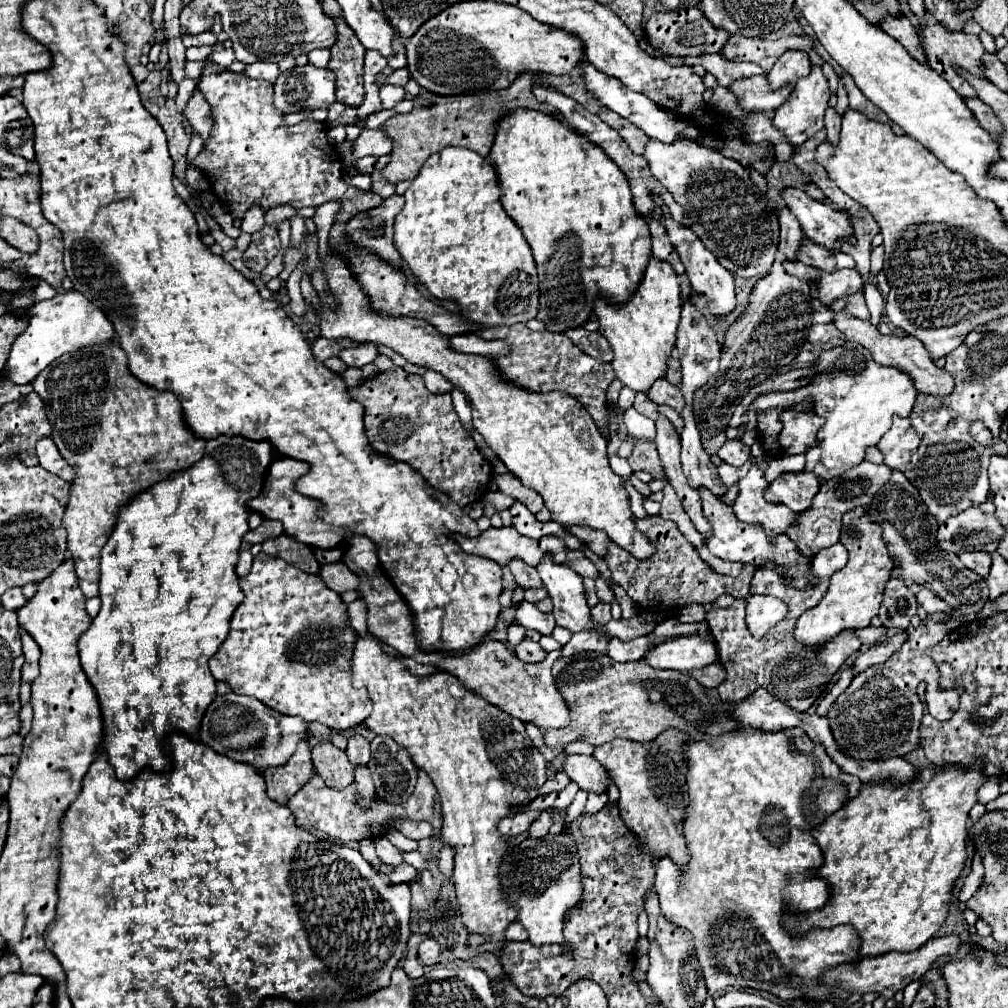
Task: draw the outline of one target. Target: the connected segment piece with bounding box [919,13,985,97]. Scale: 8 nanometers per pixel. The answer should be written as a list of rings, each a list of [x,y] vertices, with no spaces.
[[[925,13],[923,19],[919,21],[921,31],[923,31],[923,49],[925,49],[925,57],[927,57],[927,65],[931,69],[935,69],[943,79],[947,79],[949,85],[953,85],[953,89],[961,95],[961,97],[975,97],[975,91],[971,89],[971,85],[955,71],[955,67],[951,63],[957,63],[959,67],[967,69],[971,75],[983,75],[983,65],[981,65],[981,57],[985,53],[981,41],[977,35],[967,35],[963,31],[949,31],[943,29],[943,25],[939,25],[935,21],[935,17],[931,17],[931,13]]]

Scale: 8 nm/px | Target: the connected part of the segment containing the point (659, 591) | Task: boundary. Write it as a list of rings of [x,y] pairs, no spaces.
[[[661,521],[659,523],[659,537],[655,541],[657,553],[655,557],[647,561],[639,561],[631,557],[631,553],[623,551],[615,543],[609,547],[609,555],[605,557],[609,569],[611,569],[611,579],[621,585],[629,597],[645,611],[649,613],[659,613],[659,615],[669,615],[673,611],[683,609],[689,603],[701,603],[701,605],[711,605],[719,595],[731,595],[735,599],[747,599],[749,597],[749,583],[755,573],[755,567],[745,565],[739,577],[727,577],[715,573],[707,563],[703,563],[697,555],[697,549],[681,535],[677,525],[673,521]]]

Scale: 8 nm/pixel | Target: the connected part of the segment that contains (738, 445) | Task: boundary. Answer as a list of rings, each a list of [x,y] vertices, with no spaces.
[[[727,441],[727,443],[719,449],[717,455],[721,457],[723,463],[733,465],[733,467],[741,467],[741,465],[749,459],[751,451],[749,451],[749,447],[747,447],[743,441]]]

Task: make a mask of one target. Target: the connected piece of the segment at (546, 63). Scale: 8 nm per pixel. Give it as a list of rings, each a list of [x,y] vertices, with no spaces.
[[[463,1],[441,11],[407,39],[405,53],[411,77],[437,95],[495,93],[507,89],[521,73],[565,75],[585,61],[579,37],[543,25],[519,7],[493,1]]]

